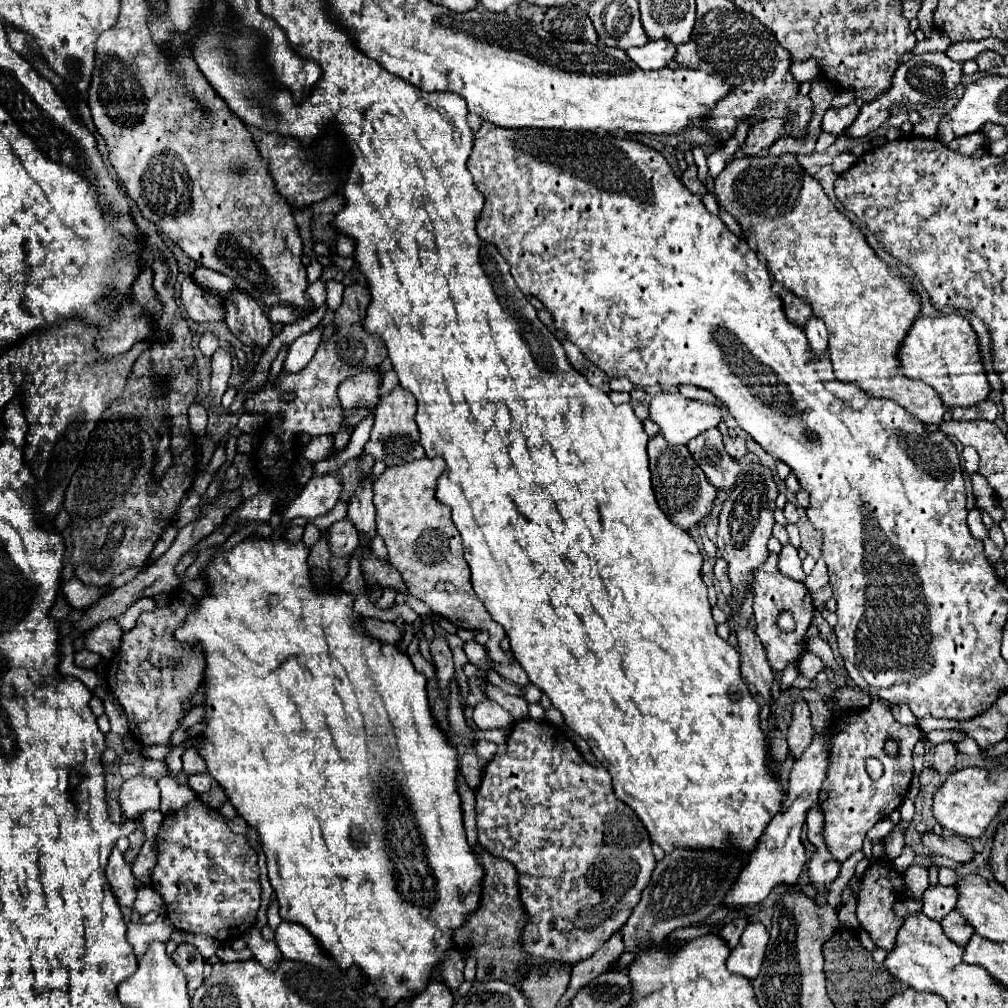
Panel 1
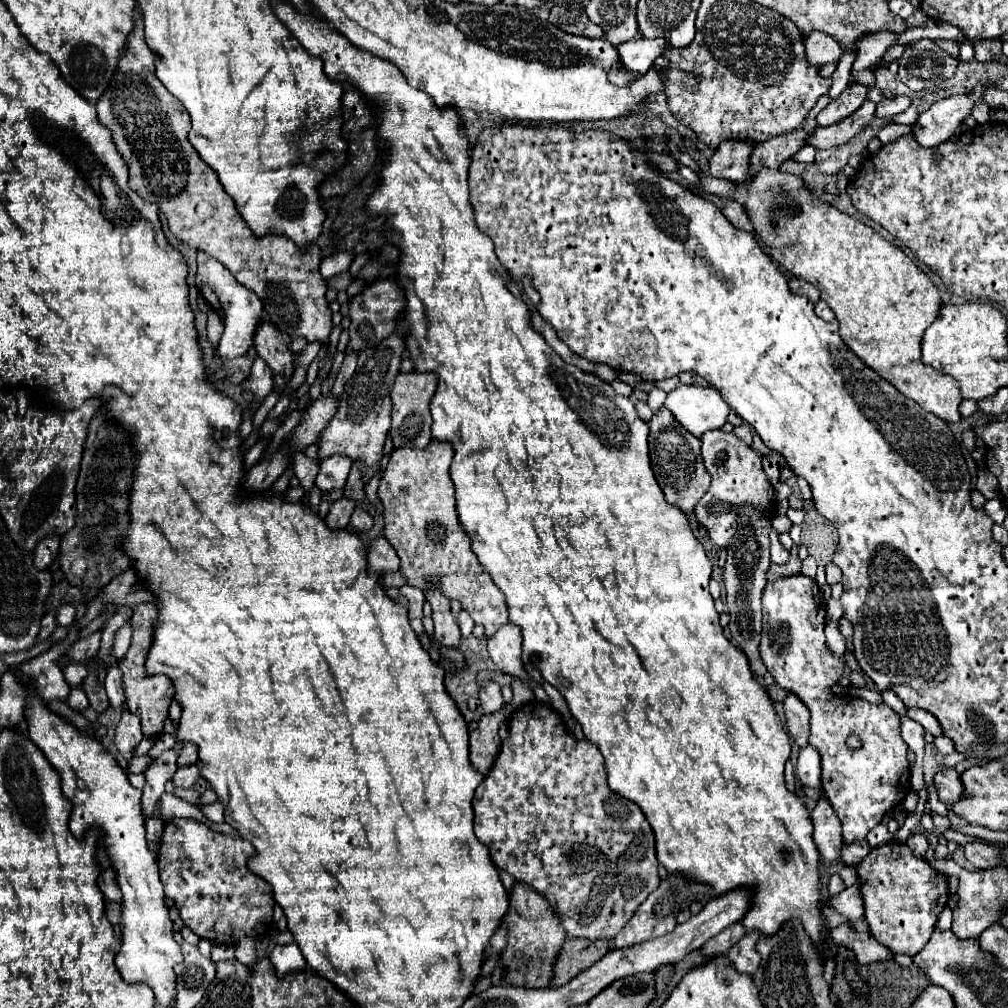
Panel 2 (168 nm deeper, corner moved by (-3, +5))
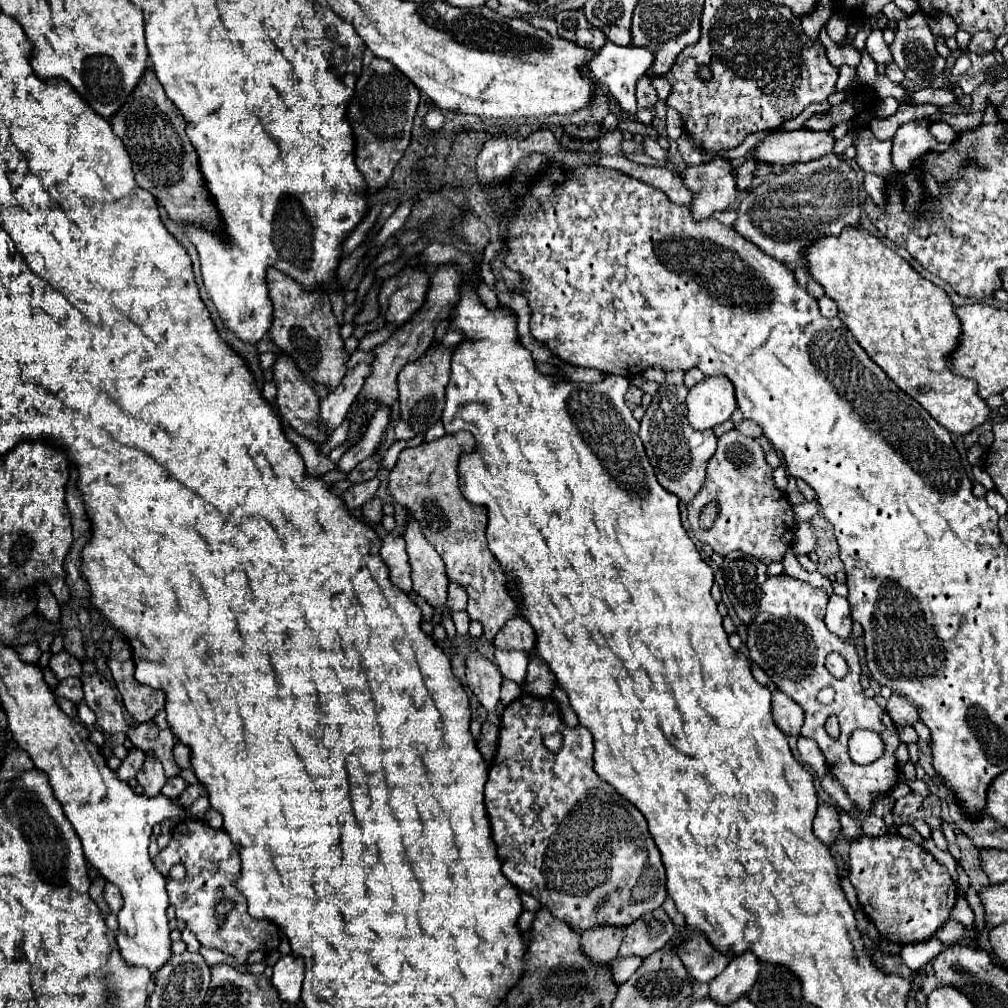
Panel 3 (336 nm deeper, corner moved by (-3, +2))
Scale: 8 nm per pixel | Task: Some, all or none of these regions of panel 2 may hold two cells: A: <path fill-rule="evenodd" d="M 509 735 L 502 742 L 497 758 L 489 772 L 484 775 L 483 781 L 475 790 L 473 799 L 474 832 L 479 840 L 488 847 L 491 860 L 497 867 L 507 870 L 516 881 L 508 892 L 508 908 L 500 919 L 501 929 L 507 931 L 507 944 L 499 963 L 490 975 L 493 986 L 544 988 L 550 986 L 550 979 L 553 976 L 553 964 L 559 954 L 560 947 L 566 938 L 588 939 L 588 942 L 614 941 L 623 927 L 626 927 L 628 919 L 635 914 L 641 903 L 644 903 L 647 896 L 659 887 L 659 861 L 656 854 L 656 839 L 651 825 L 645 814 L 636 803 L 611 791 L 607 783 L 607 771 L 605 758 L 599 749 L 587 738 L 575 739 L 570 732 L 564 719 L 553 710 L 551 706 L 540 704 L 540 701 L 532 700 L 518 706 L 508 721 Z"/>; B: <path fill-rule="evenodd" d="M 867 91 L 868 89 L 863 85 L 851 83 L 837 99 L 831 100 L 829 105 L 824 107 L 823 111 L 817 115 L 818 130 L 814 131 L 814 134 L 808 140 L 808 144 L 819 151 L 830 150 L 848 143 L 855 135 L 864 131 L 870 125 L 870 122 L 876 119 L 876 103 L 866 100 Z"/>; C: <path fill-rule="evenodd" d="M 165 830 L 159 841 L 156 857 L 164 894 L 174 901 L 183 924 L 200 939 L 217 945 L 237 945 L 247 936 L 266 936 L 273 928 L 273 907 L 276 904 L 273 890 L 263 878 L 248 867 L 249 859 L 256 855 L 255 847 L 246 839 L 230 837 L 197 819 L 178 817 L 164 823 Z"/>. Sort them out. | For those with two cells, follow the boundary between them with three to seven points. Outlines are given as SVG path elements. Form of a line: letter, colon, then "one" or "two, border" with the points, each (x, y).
A: two, border (516, 881), (521, 880), (532, 886), (551, 905), (554, 915), (567, 936)
B: two, border (865, 99), (853, 113), (845, 118), (830, 125), (818, 126)
C: one

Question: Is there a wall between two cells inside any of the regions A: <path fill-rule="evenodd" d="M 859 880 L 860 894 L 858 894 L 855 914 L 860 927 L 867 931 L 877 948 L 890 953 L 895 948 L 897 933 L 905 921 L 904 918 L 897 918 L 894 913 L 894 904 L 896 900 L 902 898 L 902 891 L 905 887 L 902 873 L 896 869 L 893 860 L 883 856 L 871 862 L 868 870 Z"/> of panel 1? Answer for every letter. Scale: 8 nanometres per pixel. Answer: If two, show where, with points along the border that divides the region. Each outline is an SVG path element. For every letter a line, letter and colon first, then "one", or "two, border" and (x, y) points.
A: one

